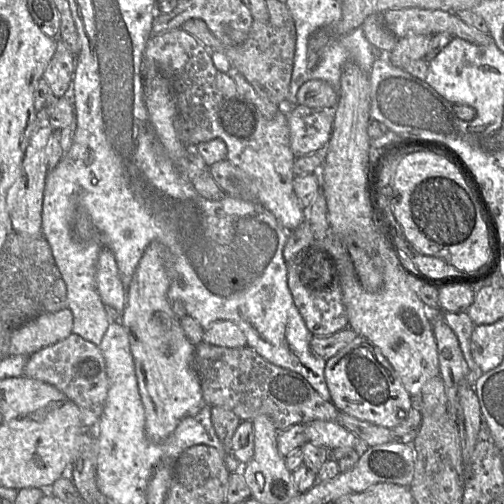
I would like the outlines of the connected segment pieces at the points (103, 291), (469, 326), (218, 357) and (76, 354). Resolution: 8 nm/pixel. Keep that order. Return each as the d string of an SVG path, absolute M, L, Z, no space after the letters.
M102 249L99 253L96 286L103 305L113 307L121 315L125 307L125 290L110 249Z
M466 311L458 313L448 312L443 313L443 315L445 322L449 325L458 338L461 351L471 373L472 380L477 380L482 376L482 374L484 374L484 372L476 364L470 349L471 335L476 325Z
M201 342L194 349L194 369L200 380L203 399L210 407L220 406L233 411L241 421L266 415L278 431L313 420L338 421L340 411L332 401L325 400L300 374L274 365L249 346L228 348Z
M71 333L64 340L30 355L24 376L53 385L63 392L78 406L83 429L97 430L108 393L105 360L98 346Z

